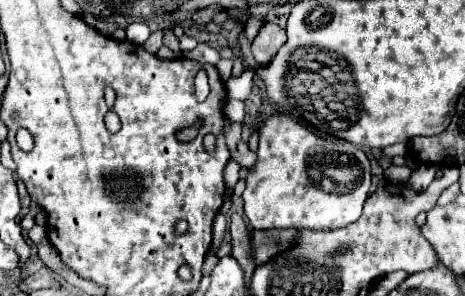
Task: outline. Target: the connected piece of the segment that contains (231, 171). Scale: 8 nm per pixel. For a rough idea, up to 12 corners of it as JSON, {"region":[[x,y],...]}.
{"region":[[229,160],[223,173],[225,186],[232,194],[240,179],[240,165]]}

